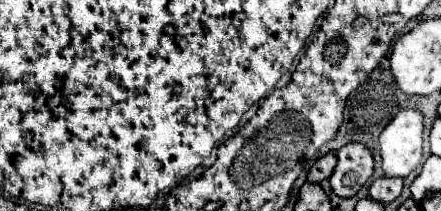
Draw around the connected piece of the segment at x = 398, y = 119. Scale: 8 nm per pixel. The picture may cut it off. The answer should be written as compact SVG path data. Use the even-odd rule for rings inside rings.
M403 109L381 131L381 159L385 177L407 177L421 163L423 113Z

